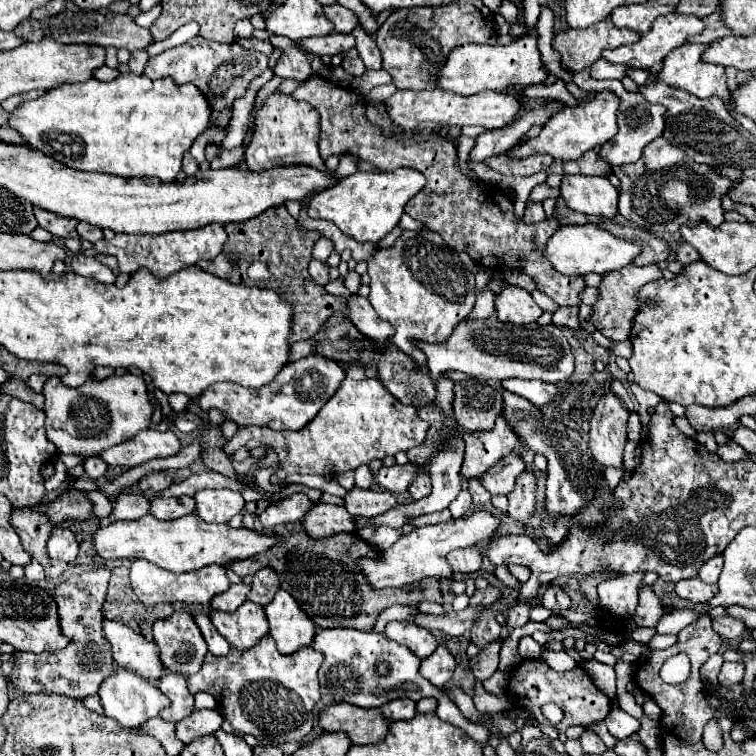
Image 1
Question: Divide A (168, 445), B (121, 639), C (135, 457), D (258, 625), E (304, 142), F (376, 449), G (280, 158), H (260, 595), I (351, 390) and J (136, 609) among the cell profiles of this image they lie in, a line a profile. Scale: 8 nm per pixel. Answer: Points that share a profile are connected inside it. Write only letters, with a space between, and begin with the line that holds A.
A C
B
D
E G
F I
H
J

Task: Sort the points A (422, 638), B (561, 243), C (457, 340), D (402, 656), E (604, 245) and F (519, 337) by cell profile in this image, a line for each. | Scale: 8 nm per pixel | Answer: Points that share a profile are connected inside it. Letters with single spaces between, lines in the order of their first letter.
A
B E
C F
D

